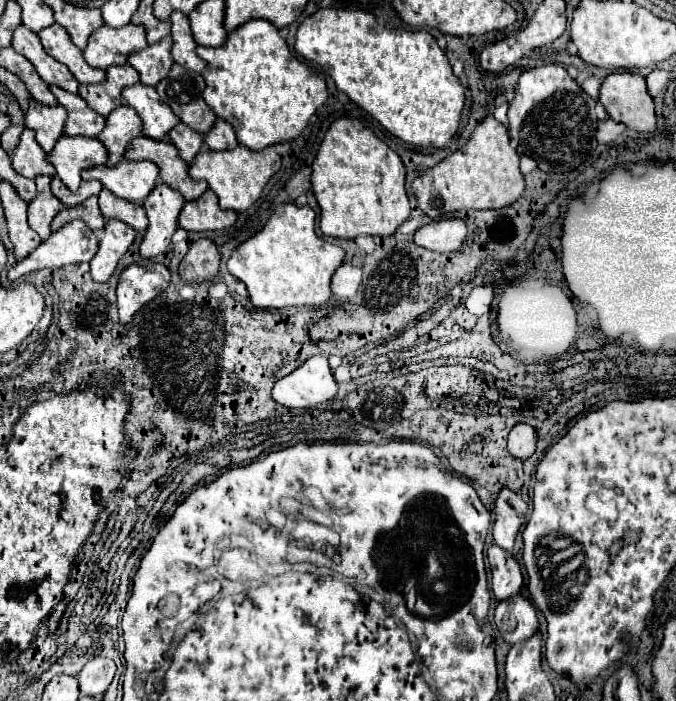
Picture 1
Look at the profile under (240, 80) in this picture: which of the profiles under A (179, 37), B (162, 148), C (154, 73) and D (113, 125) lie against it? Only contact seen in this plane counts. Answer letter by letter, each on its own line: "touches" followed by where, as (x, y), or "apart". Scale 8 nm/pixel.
A: touches (202, 58)
B: apart
C: apart
D: apart

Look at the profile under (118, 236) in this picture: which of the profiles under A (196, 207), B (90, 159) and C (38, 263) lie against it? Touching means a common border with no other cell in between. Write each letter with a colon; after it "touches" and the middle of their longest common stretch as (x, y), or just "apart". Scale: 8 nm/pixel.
A: apart
B: apart
C: touches (97, 250)

